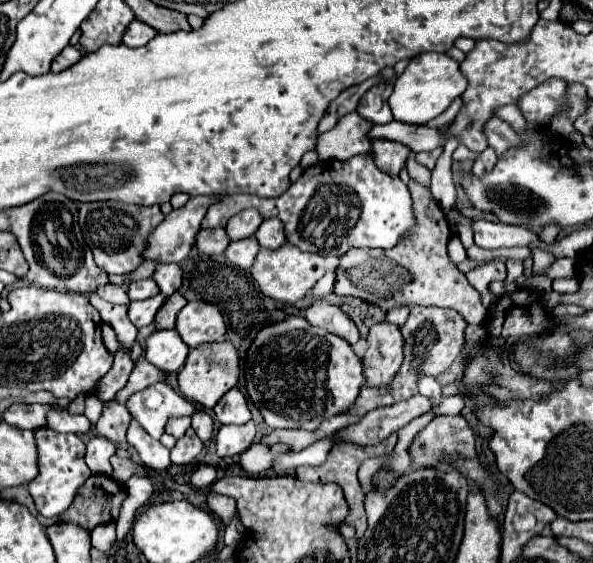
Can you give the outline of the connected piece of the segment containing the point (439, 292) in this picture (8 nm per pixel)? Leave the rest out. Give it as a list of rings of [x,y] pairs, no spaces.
[[[409,180],[409,192],[413,198],[413,210],[417,218],[415,236],[401,240],[399,246],[391,250],[369,250],[357,248],[349,250],[335,270],[335,294],[337,296],[355,296],[363,302],[381,306],[385,312],[399,306],[445,306],[457,310],[467,324],[481,324],[487,316],[479,300],[479,292],[469,284],[465,274],[451,262],[447,254],[447,240],[451,236],[449,222],[445,220],[443,210],[435,204],[427,186]]]

